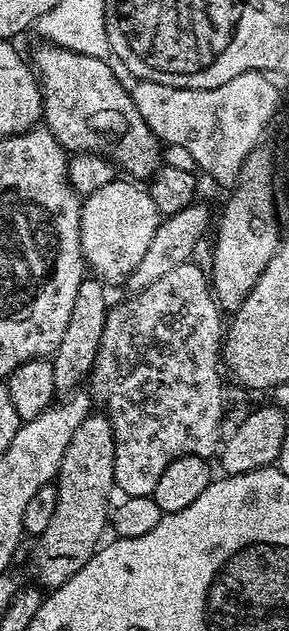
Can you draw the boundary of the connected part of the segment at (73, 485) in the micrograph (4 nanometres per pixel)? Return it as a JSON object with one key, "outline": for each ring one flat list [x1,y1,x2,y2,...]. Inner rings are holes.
{"outline":[[93,412,82,420,69,440,65,454,62,455,61,466,55,479,57,490,56,511,52,515,48,529,43,530,36,537,36,546,33,550,31,570,38,581,36,583,44,589,60,588,69,578,81,570,95,551,98,551,102,541,103,532,106,533,111,501,109,498,114,491,115,475,113,474,113,462,115,461,115,439,113,438,111,421,99,412]]}

